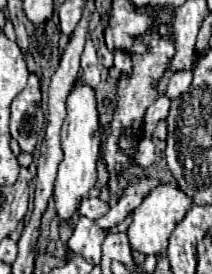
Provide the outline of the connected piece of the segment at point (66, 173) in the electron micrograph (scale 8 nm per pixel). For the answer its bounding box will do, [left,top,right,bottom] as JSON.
[54,83,100,221]

